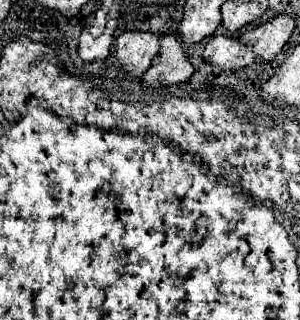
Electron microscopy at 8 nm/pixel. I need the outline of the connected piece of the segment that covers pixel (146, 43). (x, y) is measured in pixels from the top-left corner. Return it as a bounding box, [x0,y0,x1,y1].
[115,32,159,78]

